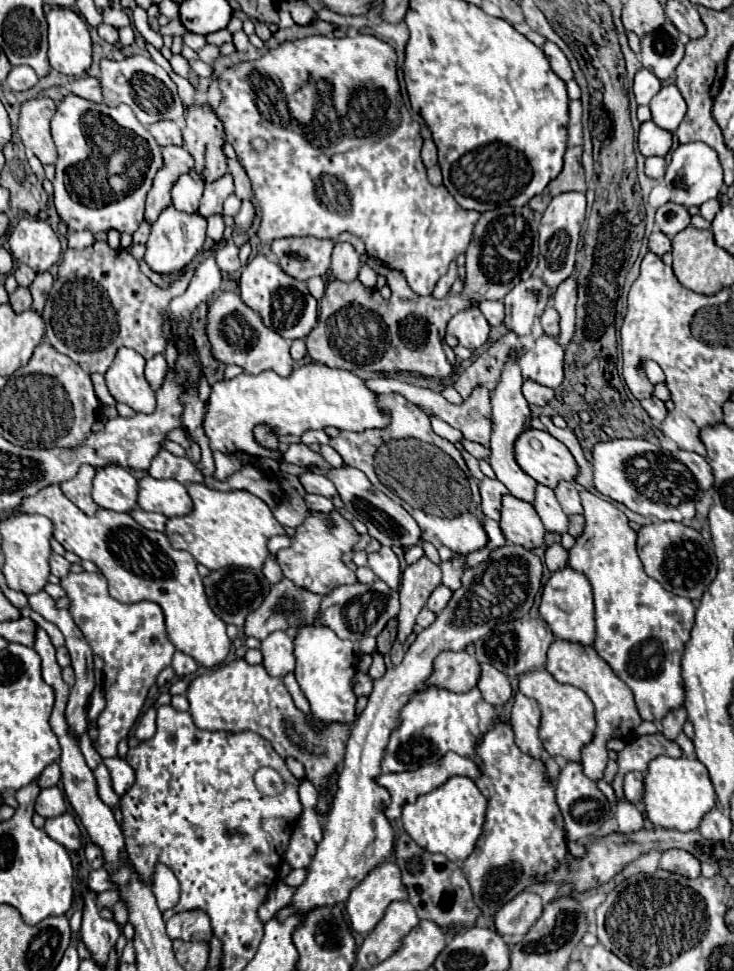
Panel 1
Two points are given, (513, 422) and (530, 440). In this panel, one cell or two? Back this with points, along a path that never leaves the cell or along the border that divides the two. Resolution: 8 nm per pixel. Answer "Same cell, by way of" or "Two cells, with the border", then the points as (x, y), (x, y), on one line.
Two cells, with the border (528, 427), (516, 440), (514, 456), (517, 460), (517, 465), (538, 484)

